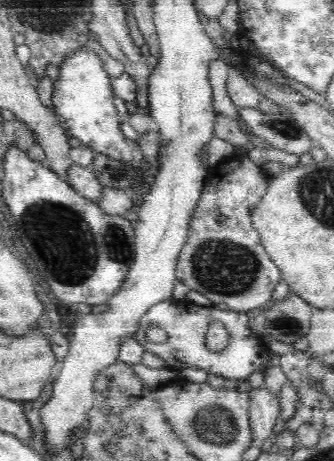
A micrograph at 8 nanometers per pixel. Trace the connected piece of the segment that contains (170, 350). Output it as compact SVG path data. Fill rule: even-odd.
M171 298L150 306L137 321L137 327L135 340L144 346L145 351L162 358L170 369L204 369L204 373L212 373L216 377L257 383L268 369L267 365L271 363L272 349L268 349L268 345L264 344L264 335L252 333L246 312L232 311L228 308L217 309L212 305L200 306L189 303L188 300ZM216 321L222 321L222 325L226 327L231 337L229 345L219 352L208 350L204 341L208 325L216 325ZM150 325L164 329L168 336L167 340L155 343L146 339L146 329Z

